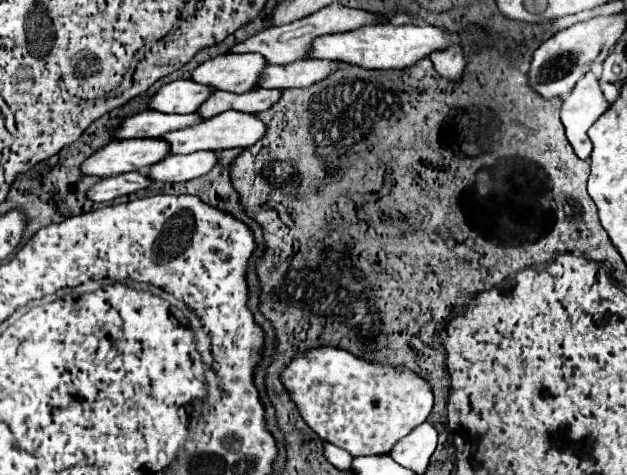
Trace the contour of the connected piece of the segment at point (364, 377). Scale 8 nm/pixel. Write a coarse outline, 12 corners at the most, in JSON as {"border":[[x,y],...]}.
{"border":[[339,348],[297,356],[283,384],[351,456],[389,454],[433,408],[407,368]]}

